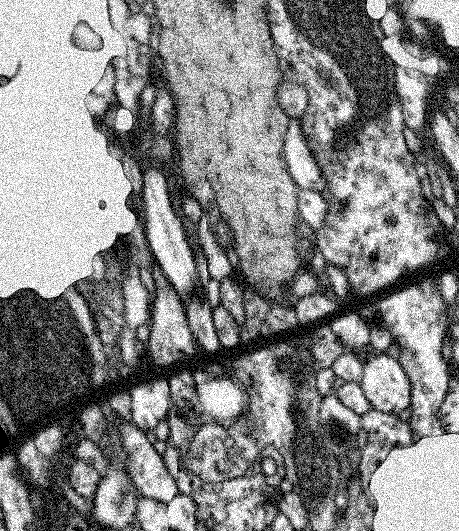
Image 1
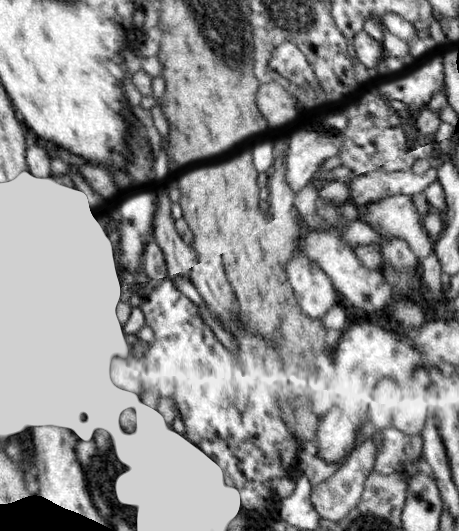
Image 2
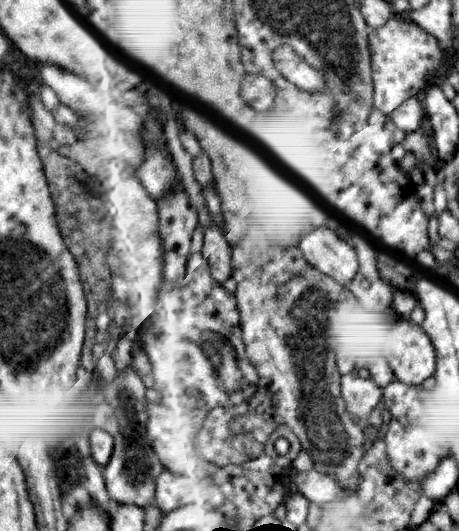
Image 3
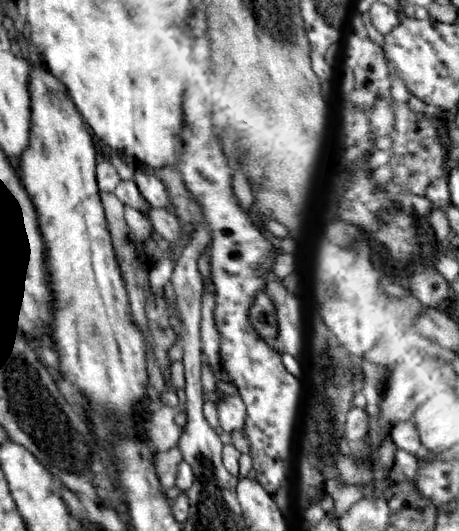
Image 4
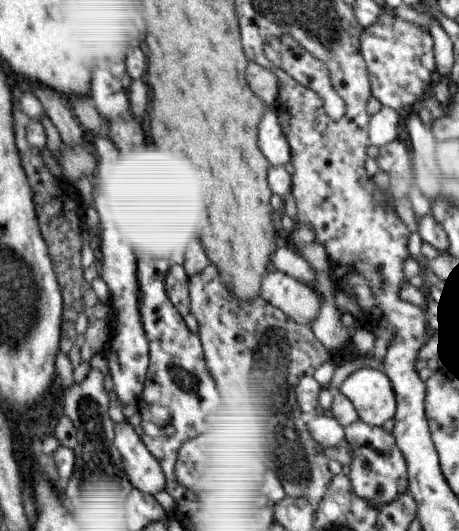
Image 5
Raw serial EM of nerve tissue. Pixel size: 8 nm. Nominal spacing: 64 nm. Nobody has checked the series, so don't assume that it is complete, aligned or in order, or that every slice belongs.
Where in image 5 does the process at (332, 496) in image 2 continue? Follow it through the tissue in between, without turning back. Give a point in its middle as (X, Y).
(297, 517)

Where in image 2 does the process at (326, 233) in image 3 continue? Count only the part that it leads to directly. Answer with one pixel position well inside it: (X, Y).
(314, 290)

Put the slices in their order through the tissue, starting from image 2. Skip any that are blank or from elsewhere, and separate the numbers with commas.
2, 4, 5, 3, 1

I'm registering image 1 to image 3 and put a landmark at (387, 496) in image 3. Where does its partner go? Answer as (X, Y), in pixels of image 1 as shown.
(367, 522)

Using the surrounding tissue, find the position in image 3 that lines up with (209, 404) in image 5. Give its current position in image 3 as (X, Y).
(244, 372)

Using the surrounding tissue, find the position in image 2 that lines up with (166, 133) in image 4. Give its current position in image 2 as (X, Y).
(97, 117)

